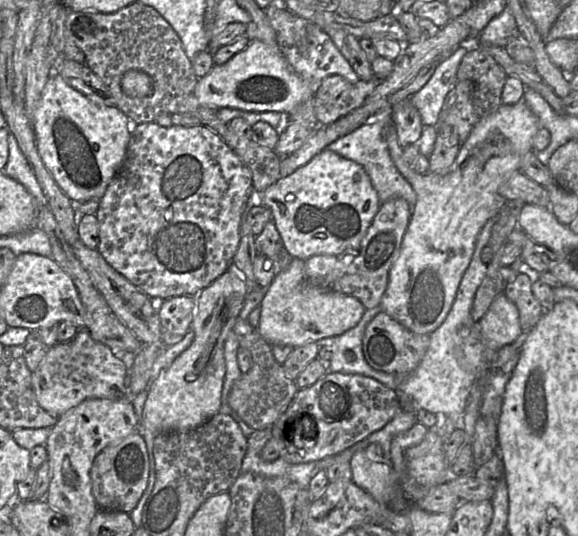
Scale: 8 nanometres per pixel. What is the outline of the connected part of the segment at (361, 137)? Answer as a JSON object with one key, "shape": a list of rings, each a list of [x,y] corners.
{"shape":[[[387,109],[377,113],[361,127],[328,145],[327,149],[361,165],[368,174],[381,203],[392,198],[403,198],[411,207],[412,214],[417,195],[409,182],[396,168],[385,140],[386,132],[389,126],[392,125],[391,111],[392,109]]]}

